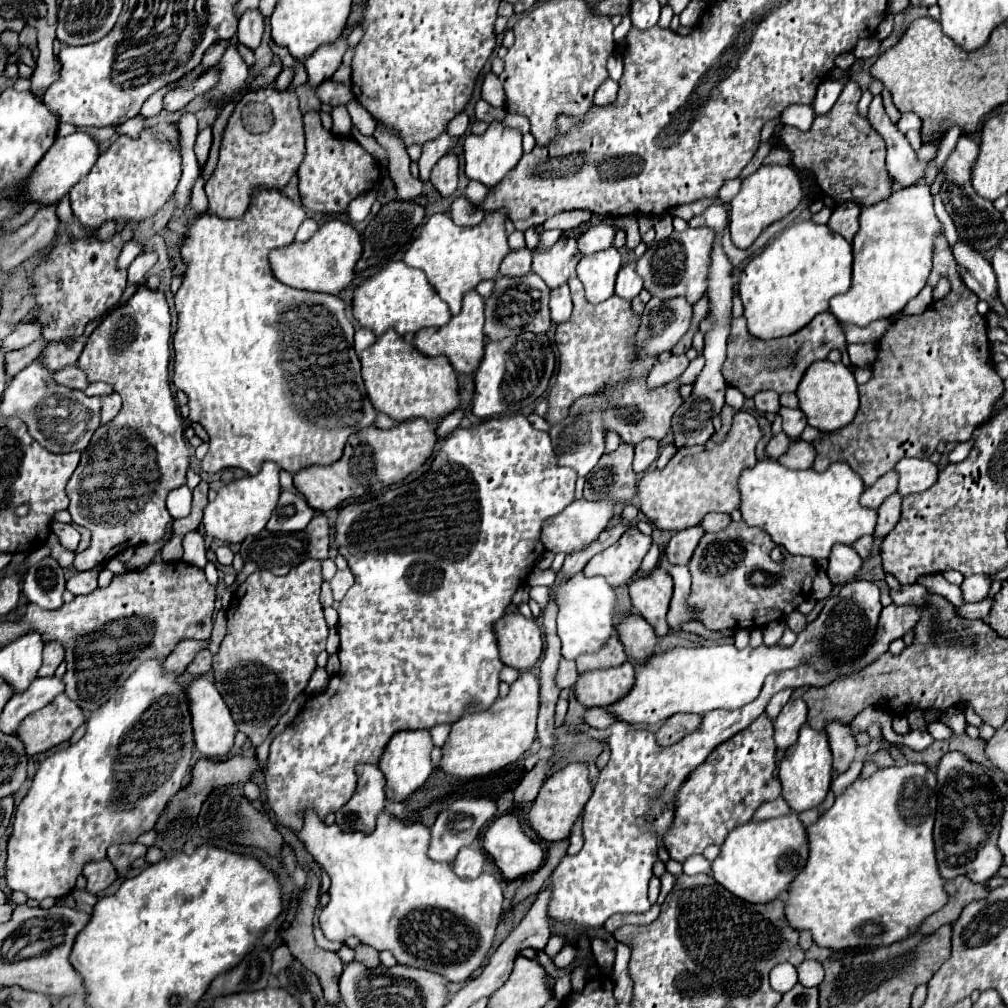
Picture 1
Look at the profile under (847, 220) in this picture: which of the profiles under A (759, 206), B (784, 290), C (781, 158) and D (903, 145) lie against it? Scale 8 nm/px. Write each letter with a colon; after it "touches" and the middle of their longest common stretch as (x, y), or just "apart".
A: apart
B: touches (838, 234)
C: apart
D: apart

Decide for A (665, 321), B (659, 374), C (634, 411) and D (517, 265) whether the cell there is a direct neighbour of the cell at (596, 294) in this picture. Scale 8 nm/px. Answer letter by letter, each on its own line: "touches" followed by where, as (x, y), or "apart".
A: apart
B: apart
C: touches (586, 297)
D: apart

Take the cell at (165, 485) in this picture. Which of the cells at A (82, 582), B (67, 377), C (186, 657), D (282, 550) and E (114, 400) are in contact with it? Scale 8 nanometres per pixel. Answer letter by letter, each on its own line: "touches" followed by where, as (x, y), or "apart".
A: touches (84, 570)
B: touches (83, 373)
C: apart
D: apart
E: touches (119, 410)

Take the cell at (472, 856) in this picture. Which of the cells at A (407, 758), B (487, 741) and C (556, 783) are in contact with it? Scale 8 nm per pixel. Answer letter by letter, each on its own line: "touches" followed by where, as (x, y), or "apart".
A: apart
B: apart
C: apart

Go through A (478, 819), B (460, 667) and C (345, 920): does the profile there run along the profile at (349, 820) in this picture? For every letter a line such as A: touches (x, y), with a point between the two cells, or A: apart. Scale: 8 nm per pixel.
A: apart
B: touches (357, 783)
C: touches (360, 831)

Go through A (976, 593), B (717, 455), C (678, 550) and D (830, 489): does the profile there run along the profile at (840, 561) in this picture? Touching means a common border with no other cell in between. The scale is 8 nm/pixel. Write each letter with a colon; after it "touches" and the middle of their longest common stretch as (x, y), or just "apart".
A: apart
B: apart
C: apart
D: touches (838, 543)

